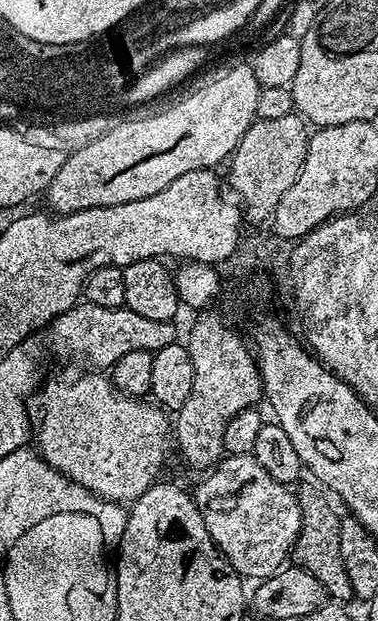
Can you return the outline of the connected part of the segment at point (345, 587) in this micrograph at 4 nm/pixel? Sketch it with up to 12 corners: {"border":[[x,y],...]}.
{"border":[[314,491],[297,492],[292,559],[334,601],[354,594],[340,557],[340,515]]}

